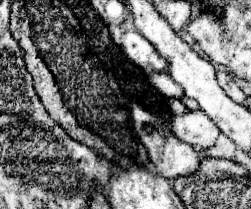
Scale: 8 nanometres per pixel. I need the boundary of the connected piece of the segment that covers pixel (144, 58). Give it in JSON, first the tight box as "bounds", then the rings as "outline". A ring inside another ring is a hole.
{"bounds":[120,30,168,72],"outline":[[[128,30],[120,36],[120,46],[128,60],[132,60],[136,66],[140,66],[144,72],[162,72],[168,64],[164,64],[162,56],[152,48],[144,36],[140,36],[136,30]]]}

